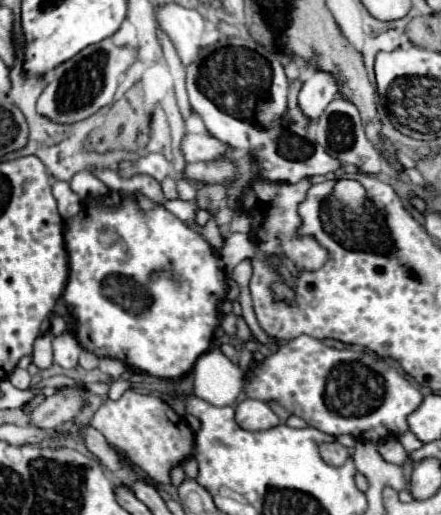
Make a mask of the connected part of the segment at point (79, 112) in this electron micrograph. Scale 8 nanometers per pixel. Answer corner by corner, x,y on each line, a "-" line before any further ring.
103,39
101,43
85,47
73,59
61,63
47,75
47,87
37,99
37,111
57,123
75,123
87,119
101,107
113,103
121,75
131,65
133,57
133,49
117,47
111,43
111,39

